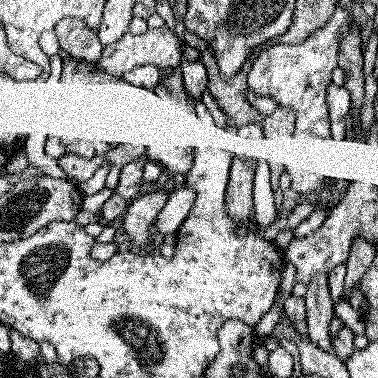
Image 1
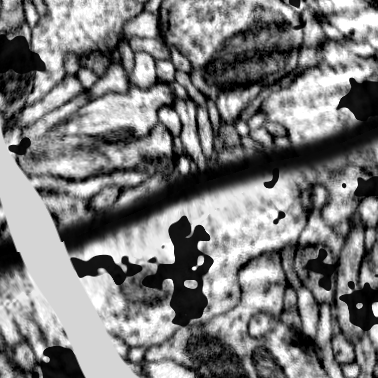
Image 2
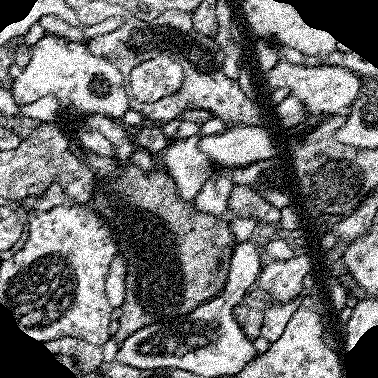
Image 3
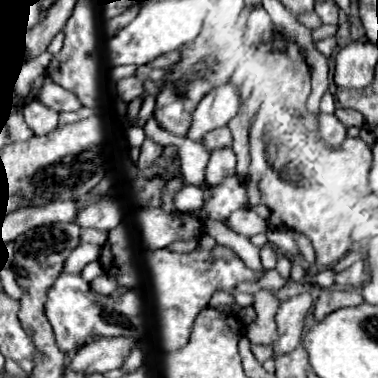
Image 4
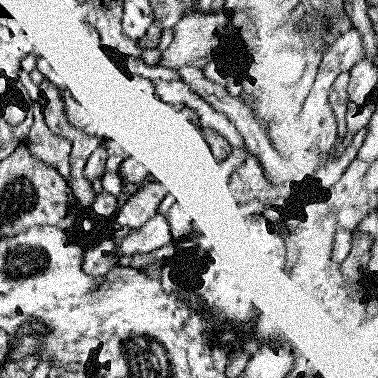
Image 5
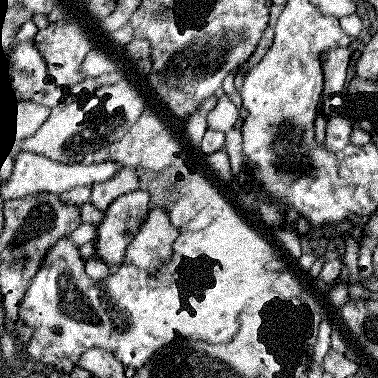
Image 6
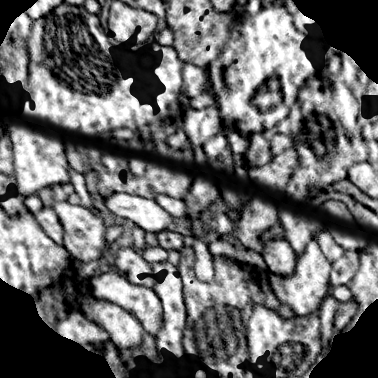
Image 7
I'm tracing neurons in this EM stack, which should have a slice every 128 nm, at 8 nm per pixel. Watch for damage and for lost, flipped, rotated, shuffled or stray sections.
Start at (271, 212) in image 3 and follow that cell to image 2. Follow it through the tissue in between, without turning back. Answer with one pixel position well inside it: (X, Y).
(190, 140)

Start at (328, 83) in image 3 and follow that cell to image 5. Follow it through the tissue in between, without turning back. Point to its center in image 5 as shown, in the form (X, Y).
(198, 42)

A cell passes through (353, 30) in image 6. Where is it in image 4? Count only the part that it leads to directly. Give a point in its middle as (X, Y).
(326, 10)

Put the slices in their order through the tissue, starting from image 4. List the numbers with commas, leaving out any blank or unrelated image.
4, 6, 2, 1, 5, 7, 3

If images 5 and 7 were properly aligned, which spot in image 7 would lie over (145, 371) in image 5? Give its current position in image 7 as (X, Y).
(95, 64)

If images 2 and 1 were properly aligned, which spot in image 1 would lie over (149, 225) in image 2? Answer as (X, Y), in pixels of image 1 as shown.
(145, 264)

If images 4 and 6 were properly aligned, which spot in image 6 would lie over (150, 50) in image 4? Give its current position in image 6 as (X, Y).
(136, 48)

